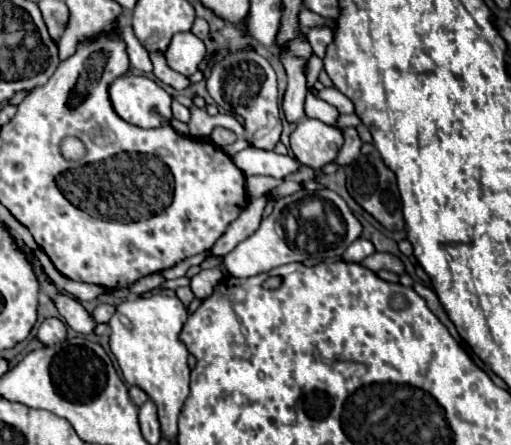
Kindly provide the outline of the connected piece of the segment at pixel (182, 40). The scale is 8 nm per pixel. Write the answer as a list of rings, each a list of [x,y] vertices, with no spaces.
[[[186,31],[186,33],[176,33],[172,37],[164,55],[170,69],[182,75],[192,75],[202,63],[206,55],[206,47],[194,33]]]

